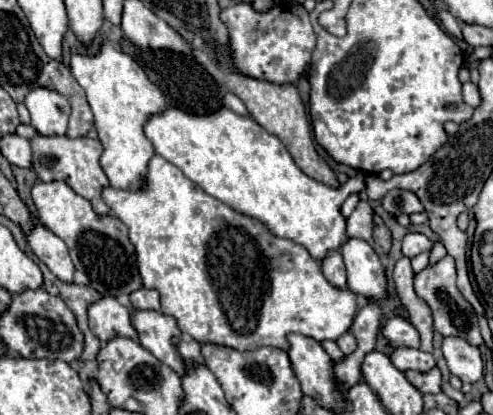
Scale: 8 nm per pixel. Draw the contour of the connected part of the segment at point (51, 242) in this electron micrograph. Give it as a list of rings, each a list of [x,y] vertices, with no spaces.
[[[37,224],[35,232],[27,236],[27,250],[31,250],[39,260],[43,260],[59,280],[73,282],[75,266],[69,258],[67,244],[53,232],[49,232],[45,226]]]

